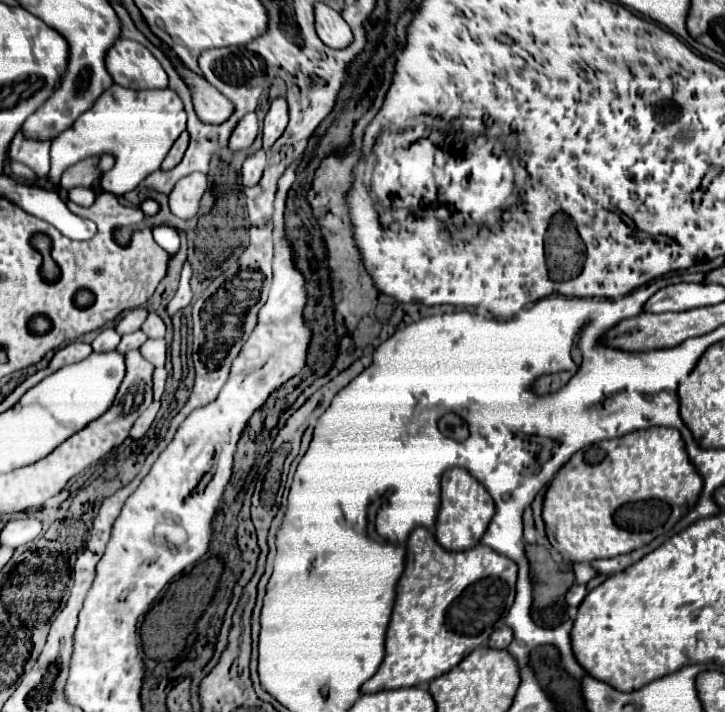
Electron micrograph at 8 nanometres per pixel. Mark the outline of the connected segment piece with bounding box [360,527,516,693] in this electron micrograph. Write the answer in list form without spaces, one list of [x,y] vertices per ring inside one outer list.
[[[416,527],[406,543],[404,573],[396,585],[394,609],[386,629],[384,661],[380,663],[376,675],[360,687],[360,693],[378,693],[384,689],[400,689],[430,683],[432,679],[456,667],[476,647],[484,645],[490,633],[496,629],[496,625],[504,619],[510,603],[514,601],[514,583],[516,563],[508,557],[498,555],[494,549],[486,545],[476,545],[466,551],[442,551],[442,547],[434,543],[434,535],[428,529]]]

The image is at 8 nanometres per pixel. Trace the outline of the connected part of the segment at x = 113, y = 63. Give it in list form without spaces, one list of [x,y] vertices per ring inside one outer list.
[[[118,39],[106,51],[106,69],[116,85],[128,89],[164,89],[168,77],[158,59],[140,43]]]

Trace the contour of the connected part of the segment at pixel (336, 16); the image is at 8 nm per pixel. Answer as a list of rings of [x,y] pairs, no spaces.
[[[316,3],[314,17],[316,17],[316,33],[326,45],[334,49],[348,47],[352,39],[352,31],[336,9],[332,9],[326,3]]]

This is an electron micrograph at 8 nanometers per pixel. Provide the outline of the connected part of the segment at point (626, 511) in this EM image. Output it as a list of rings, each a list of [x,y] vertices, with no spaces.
[[[648,427],[576,451],[548,485],[542,503],[542,519],[548,533],[552,533],[554,547],[564,559],[572,563],[590,563],[630,553],[648,545],[656,535],[670,531],[690,511],[690,507],[694,507],[700,489],[702,477],[690,463],[678,431],[670,427]]]

